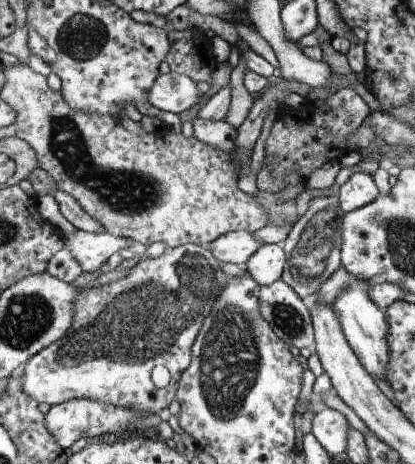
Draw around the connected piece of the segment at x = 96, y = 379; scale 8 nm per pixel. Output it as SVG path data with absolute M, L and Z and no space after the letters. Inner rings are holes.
M194 243L188 245L182 245L173 248L172 251L166 251L161 257L144 259L132 267L130 275L120 279L120 281L114 281L110 285L104 285L104 287L98 287L98 289L84 290L78 297L76 297L76 303L74 303L74 319L72 319L72 327L69 329L69 333L64 335L62 339L58 339L56 343L48 345L45 349L42 349L35 357L32 357L21 369L17 376L22 381L22 391L34 399L36 403L47 403L50 406L56 406L60 403L70 401L70 399L94 399L108 403L114 406L122 408L136 409L140 413L154 413L161 415L162 409L165 407L174 407L174 403L178 403L178 383L182 378L182 373L190 366L192 362L192 350L194 343L197 342L198 335L201 334L201 329L205 324L206 317L210 315L216 299L222 293L222 289L226 287L226 283L229 282L229 276L224 273L222 269L222 263L218 261L217 257L206 248L196 245ZM158 367L168 368L170 373L170 383L163 389L158 389L158 383L154 383L154 371L158 371Z

